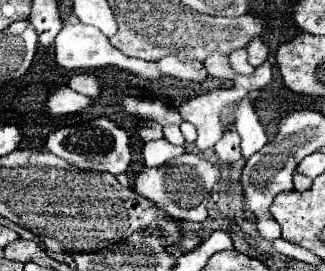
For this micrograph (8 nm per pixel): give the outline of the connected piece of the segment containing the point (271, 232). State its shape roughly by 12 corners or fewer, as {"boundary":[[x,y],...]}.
{"boundary":[[260,217],[258,231],[266,239],[280,237],[280,225],[270,217]]}

